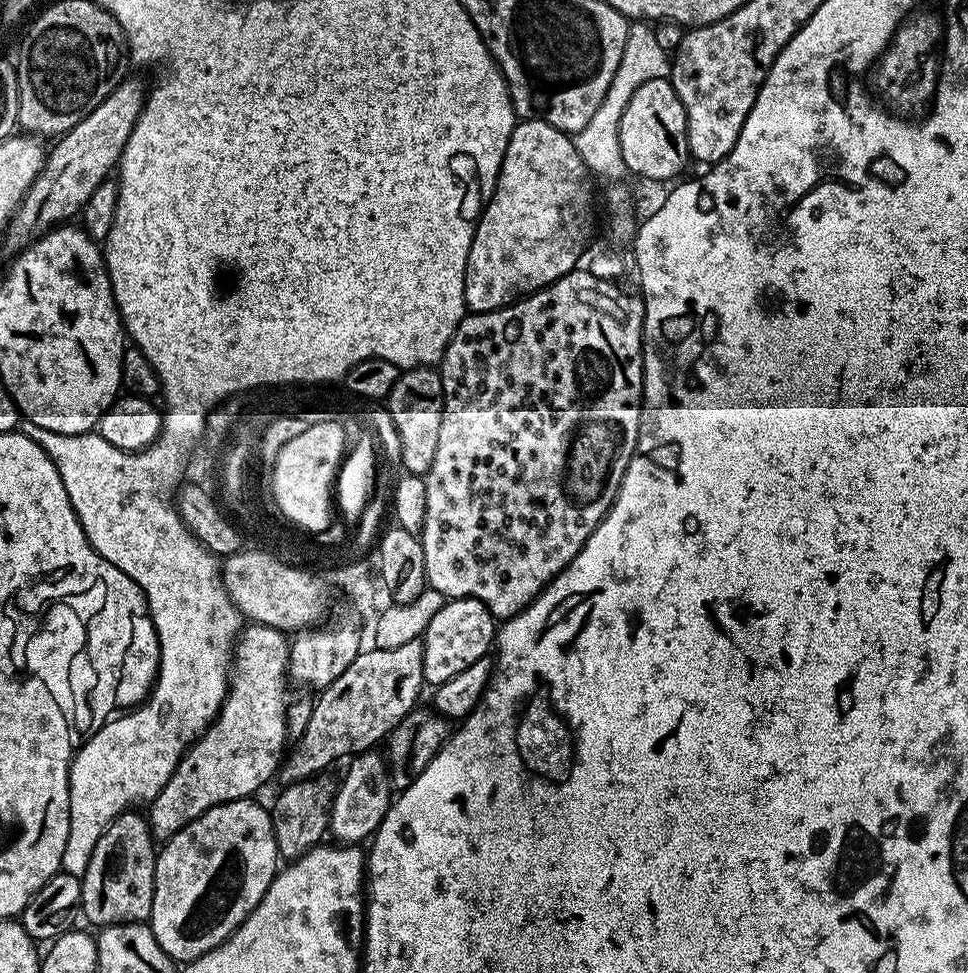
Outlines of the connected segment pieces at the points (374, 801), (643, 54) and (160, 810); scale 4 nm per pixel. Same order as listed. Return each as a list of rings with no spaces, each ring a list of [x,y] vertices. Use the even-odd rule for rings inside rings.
[[[369,750],[353,755],[347,761],[348,769],[344,772],[344,777],[341,778],[340,784],[335,789],[332,797],[332,810],[328,813],[328,832],[333,841],[339,842],[344,846],[360,846],[375,833],[377,826],[382,822],[382,818],[388,812],[390,803],[390,781],[386,771],[385,761],[382,759],[379,751]]]
[[[636,22],[629,27],[628,41],[622,54],[622,62],[610,82],[610,90],[606,90],[606,98],[598,110],[594,110],[594,118],[586,122],[584,129],[575,133],[574,143],[589,173],[610,176],[612,180],[623,179],[626,174],[622,162],[622,150],[618,142],[618,126],[622,126],[622,114],[626,114],[626,106],[630,106],[630,98],[634,98],[634,90],[642,86],[642,82],[650,82],[654,78],[669,79],[672,71],[672,60],[656,37],[656,29],[651,23]]]
[[[249,623],[239,633],[230,665],[228,697],[220,713],[184,753],[170,781],[149,803],[146,819],[155,841],[166,842],[215,805],[255,795],[260,784],[277,775],[286,756],[284,684],[289,647],[285,633],[265,624]]]

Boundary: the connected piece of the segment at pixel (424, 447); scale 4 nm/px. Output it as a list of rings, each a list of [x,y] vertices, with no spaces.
[[[433,367],[405,369],[398,382],[385,397],[384,407],[394,419],[398,430],[400,465],[405,473],[421,476],[428,472],[438,446],[439,427],[442,422],[444,391],[440,373]]]

